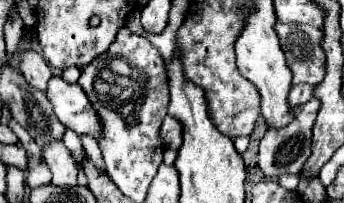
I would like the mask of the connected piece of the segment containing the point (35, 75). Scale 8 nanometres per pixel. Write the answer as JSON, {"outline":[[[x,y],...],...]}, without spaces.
{"outline":[[[22,50],[18,68],[20,68],[22,76],[28,80],[30,86],[34,86],[34,88],[44,92],[44,86],[46,86],[48,78],[52,76],[52,68],[48,66],[48,62],[38,52]]]}

